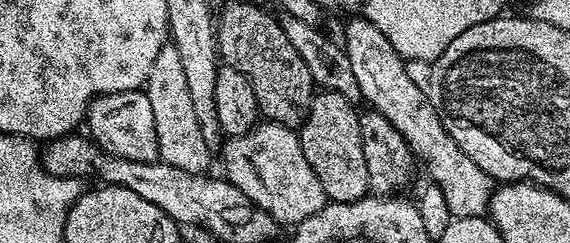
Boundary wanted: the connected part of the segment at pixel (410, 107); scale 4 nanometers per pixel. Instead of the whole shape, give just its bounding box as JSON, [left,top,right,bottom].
[344,16,496,218]

